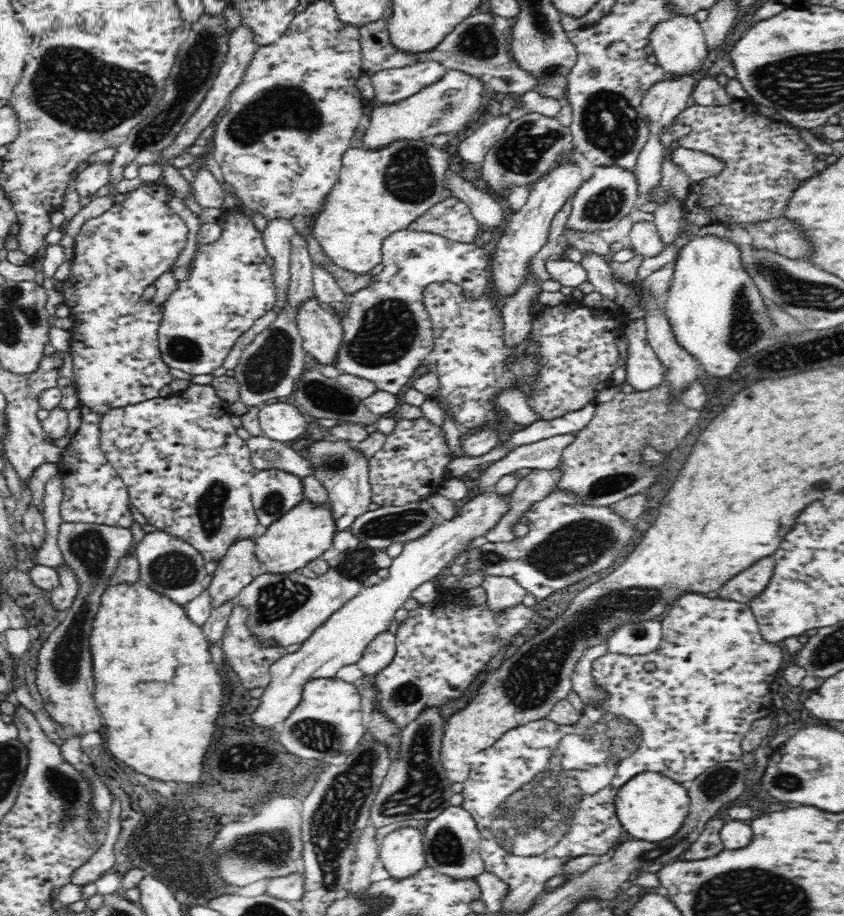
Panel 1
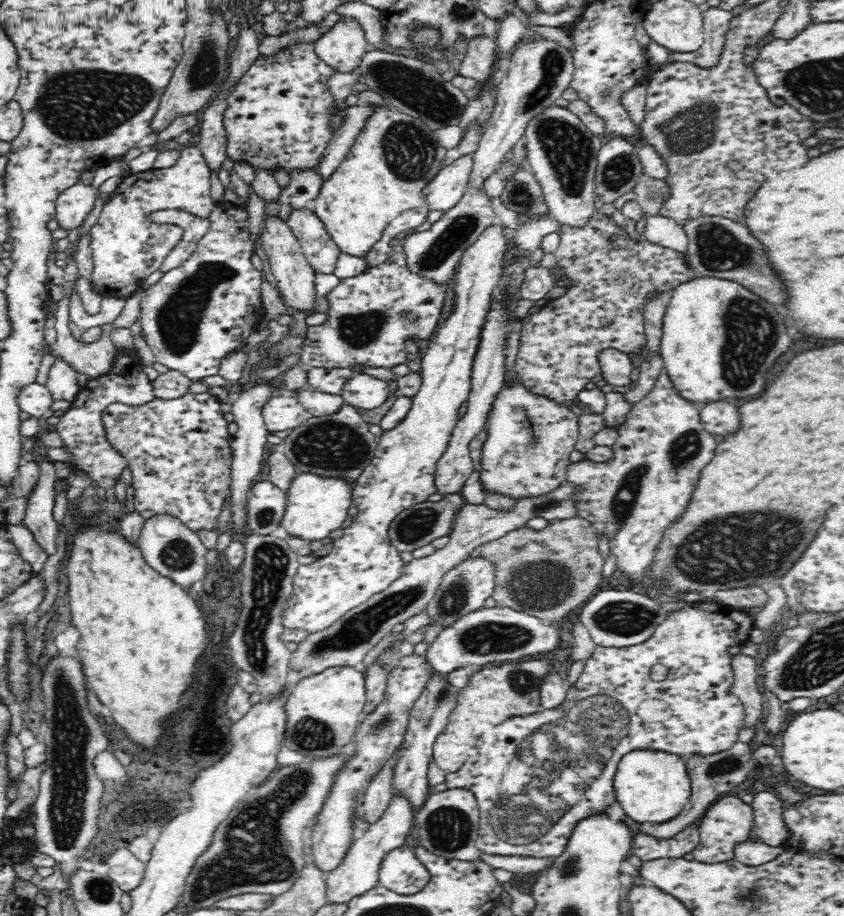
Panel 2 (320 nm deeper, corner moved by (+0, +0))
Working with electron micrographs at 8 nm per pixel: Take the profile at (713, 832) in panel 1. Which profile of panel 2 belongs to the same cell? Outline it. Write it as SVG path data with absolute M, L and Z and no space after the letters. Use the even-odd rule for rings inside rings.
M727 795L712 803L698 821L699 845L691 852L694 860L706 864L716 864L734 860L734 847L754 837L753 807L736 795Z

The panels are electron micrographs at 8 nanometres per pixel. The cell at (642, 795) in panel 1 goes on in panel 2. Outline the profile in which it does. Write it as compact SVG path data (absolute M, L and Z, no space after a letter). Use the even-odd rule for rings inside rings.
M632 750L617 765L614 794L626 815L636 822L666 822L686 806L691 795L687 763L678 754L658 750Z

